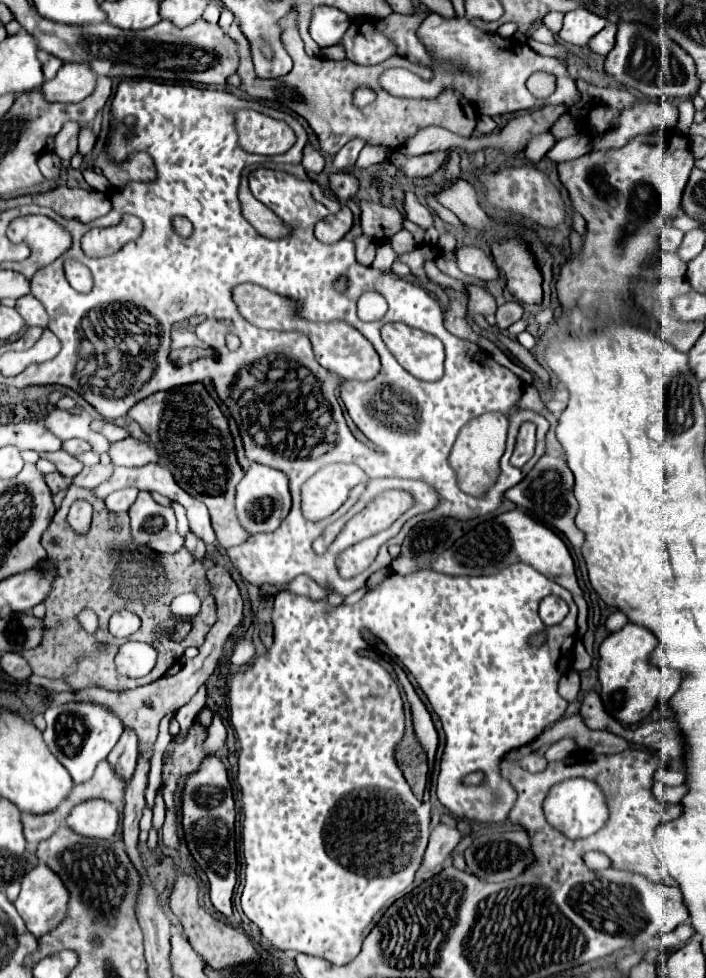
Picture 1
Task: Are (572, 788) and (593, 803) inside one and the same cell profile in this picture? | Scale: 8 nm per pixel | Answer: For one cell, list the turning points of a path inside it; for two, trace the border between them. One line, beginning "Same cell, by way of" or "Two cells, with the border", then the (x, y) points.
Same cell, by way of (581, 800)

